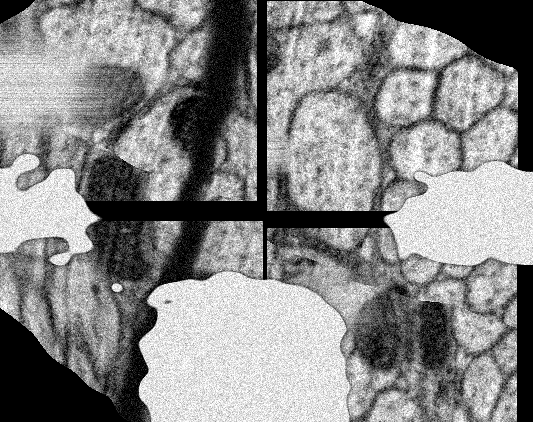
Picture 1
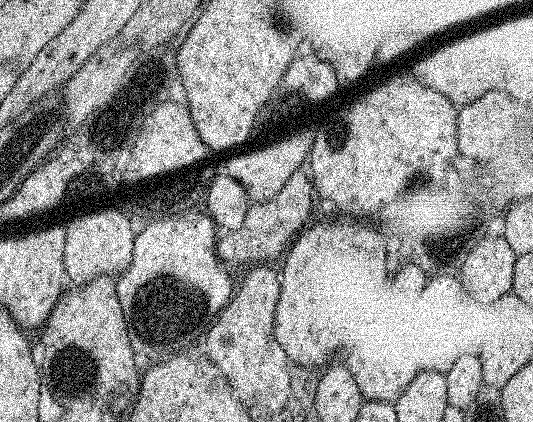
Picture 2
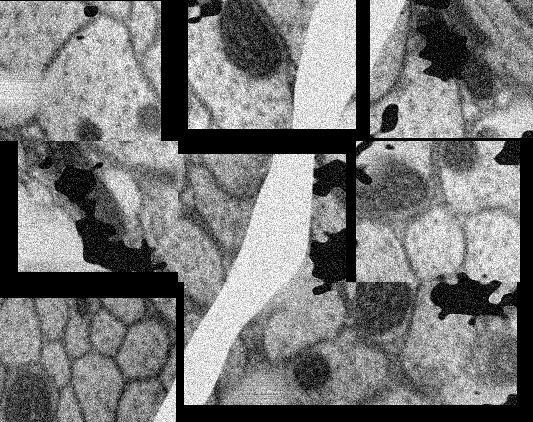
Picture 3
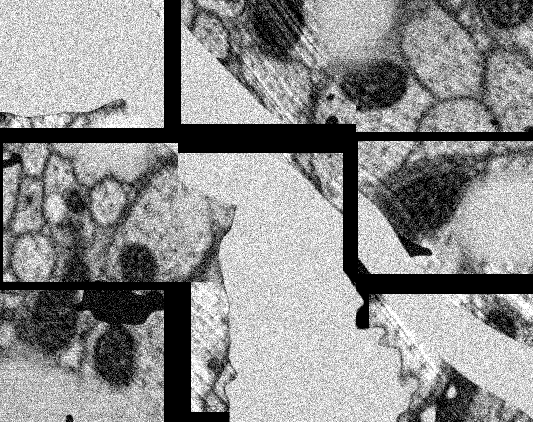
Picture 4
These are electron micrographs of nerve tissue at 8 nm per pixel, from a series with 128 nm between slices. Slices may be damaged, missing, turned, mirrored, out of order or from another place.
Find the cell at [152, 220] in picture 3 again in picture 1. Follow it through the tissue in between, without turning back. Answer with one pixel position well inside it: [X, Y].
[329, 165]

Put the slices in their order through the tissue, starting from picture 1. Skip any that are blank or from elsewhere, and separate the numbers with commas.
1, 2, 3, 4

